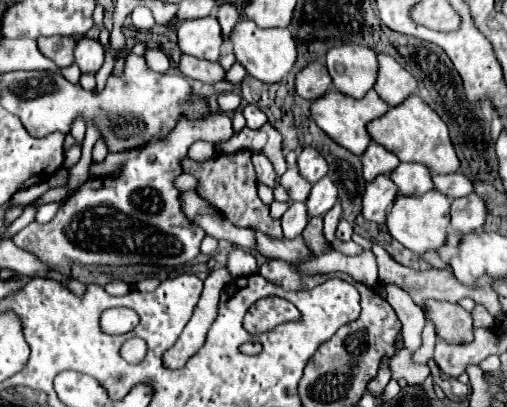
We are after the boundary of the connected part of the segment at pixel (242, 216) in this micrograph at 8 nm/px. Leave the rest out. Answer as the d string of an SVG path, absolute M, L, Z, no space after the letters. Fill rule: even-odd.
M238 151L234 155L218 155L210 161L198 163L186 157L182 161L182 167L186 173L192 173L200 183L196 193L208 201L216 211L220 211L228 221L232 221L236 227L250 227L260 229L262 233L270 237L282 237L280 221L274 221L268 213L268 207L260 201L256 193L256 175L250 161L250 151Z

